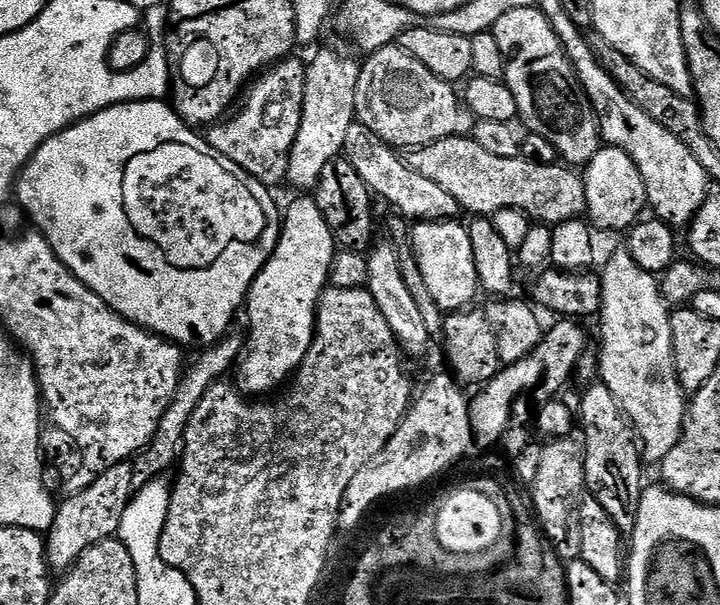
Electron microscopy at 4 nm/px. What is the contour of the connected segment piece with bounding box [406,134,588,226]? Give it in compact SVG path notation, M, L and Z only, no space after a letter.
M457 134L433 144L423 144L420 148L411 149L406 159L415 172L430 178L430 182L435 182L437 186L442 186L442 190L446 190L446 194L450 194L450 198L454 198L463 211L465 208L466 211L473 212L471 215L476 218L490 218L498 210L513 208L525 212L533 221L555 226L563 220L583 217L588 206L584 182L579 171L560 162L540 164L536 160L525 160L521 157L499 157L484 150L471 135Z

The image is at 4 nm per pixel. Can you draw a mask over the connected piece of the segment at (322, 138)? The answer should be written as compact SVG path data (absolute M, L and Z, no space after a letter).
M324 48L307 65L305 100L298 136L290 150L287 183L296 188L315 189L322 178L322 170L344 151L346 130L357 123L356 91L360 77L359 59L336 48Z

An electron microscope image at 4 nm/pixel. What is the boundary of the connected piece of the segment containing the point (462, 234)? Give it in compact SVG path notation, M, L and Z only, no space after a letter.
M455 219L426 220L416 222L412 227L412 252L416 255L415 271L422 274L430 298L447 314L464 310L481 291L478 272L475 269L474 249L471 246L470 232L463 224L455 224Z

